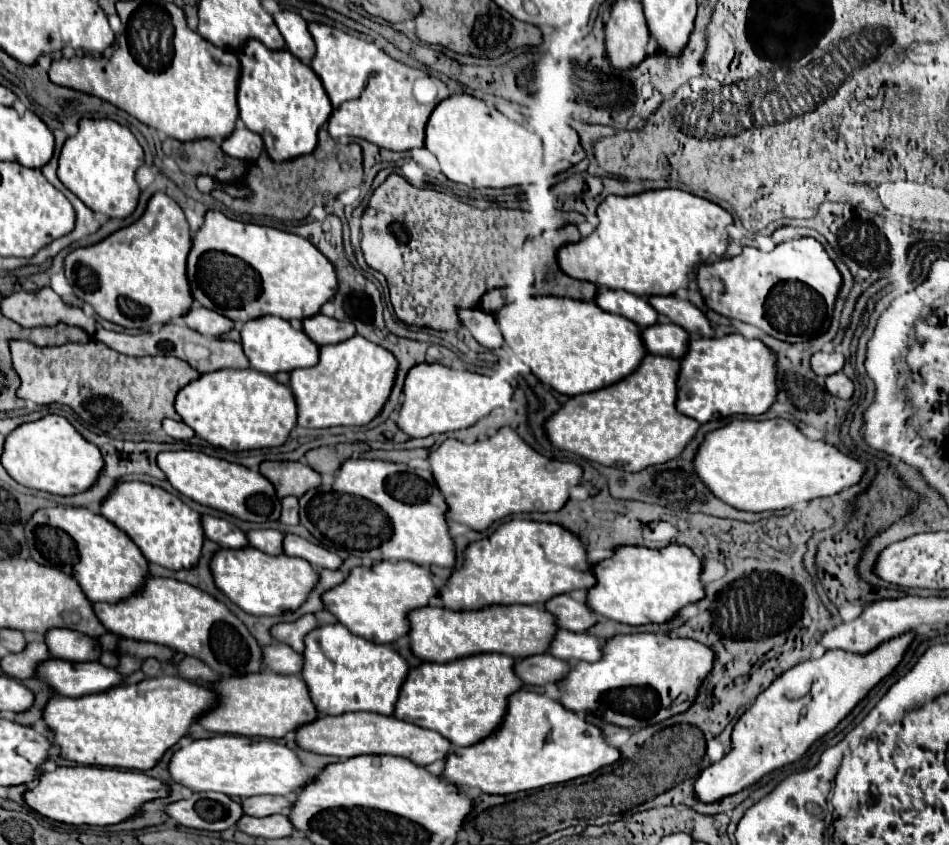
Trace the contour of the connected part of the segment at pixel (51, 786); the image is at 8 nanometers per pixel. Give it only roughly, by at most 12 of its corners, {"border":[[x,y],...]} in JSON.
{"border":[[57,767],[23,793],[69,825],[121,823],[169,789],[143,773]]}

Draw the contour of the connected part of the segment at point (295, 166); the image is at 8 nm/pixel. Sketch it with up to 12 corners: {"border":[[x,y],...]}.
{"border":[[327,129],[313,153],[249,163],[251,195],[211,197],[239,213],[299,221],[363,183]]}

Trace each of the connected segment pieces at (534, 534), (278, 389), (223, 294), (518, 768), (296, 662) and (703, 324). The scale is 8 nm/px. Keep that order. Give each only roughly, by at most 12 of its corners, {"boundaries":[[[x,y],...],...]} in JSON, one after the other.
{"boundaries":[[[513,519],[465,547],[453,611],[595,583],[579,537]],[[219,369],[175,411],[227,451],[281,445],[297,423],[287,385]],[[207,211],[199,305],[235,323],[317,315],[337,289],[307,239]],[[531,691],[445,757],[443,779],[509,795],[619,759],[601,731]],[[263,645],[263,665],[273,673],[295,675],[301,655],[289,645]],[[681,293],[655,295],[659,315],[689,335],[713,337],[707,317]]]}

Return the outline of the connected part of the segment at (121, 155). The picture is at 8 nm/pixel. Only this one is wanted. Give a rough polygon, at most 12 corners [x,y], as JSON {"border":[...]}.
{"border":[[81,119],[57,177],[91,211],[137,207],[143,149],[111,119]]}

